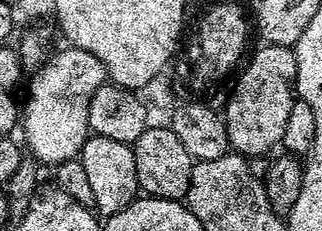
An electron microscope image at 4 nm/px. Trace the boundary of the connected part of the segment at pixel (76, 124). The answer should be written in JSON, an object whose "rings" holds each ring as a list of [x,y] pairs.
{"rings":[[[64,46],[64,49],[61,50],[57,56],[49,55],[47,59],[43,61],[35,69],[36,77],[33,78],[32,81],[28,84],[28,101],[23,101],[22,104],[22,128],[24,124],[24,140],[23,143],[26,145],[28,143],[28,148],[32,151],[32,156],[36,160],[41,160],[44,164],[49,164],[49,166],[55,166],[57,164],[61,164],[62,162],[66,162],[67,160],[75,160],[80,155],[80,151],[84,149],[84,143],[88,141],[90,135],[90,129],[88,127],[88,111],[90,110],[90,98],[93,96],[95,92],[100,88],[100,85],[105,83],[106,77],[104,74],[104,67],[102,66],[102,62],[98,62],[98,58],[94,58],[92,54],[86,54],[84,50],[81,48],[73,48],[71,46]]]}

